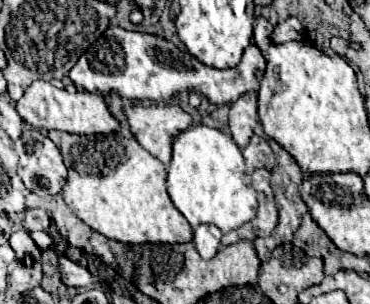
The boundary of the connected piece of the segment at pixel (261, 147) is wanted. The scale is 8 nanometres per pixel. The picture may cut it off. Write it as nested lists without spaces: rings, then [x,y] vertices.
[[[253,135],[251,143],[243,149],[243,157],[247,163],[247,173],[253,173],[259,167],[265,167],[269,171],[275,167],[273,149],[269,147],[269,143],[263,137],[257,137],[257,135]]]

